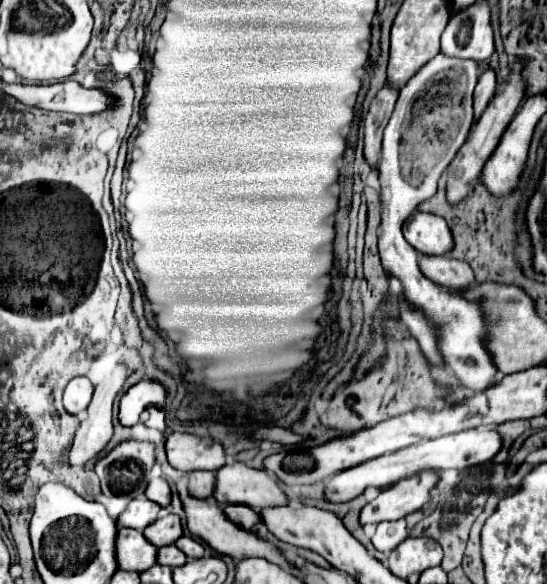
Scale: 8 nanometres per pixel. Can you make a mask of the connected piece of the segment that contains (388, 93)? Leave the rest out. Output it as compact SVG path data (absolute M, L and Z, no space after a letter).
M384 85L376 99L372 101L370 105L370 111L364 119L364 155L368 159L370 165L374 165L380 157L380 147L382 147L382 133L384 133L384 127L386 123L390 121L390 115L394 111L394 105L396 105L396 99L398 99L398 91L396 89L390 89L388 85Z

